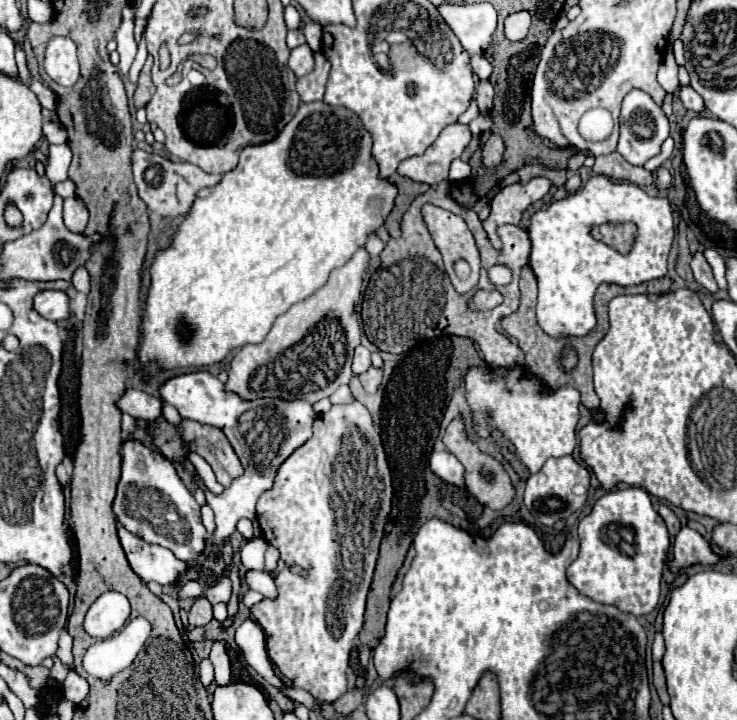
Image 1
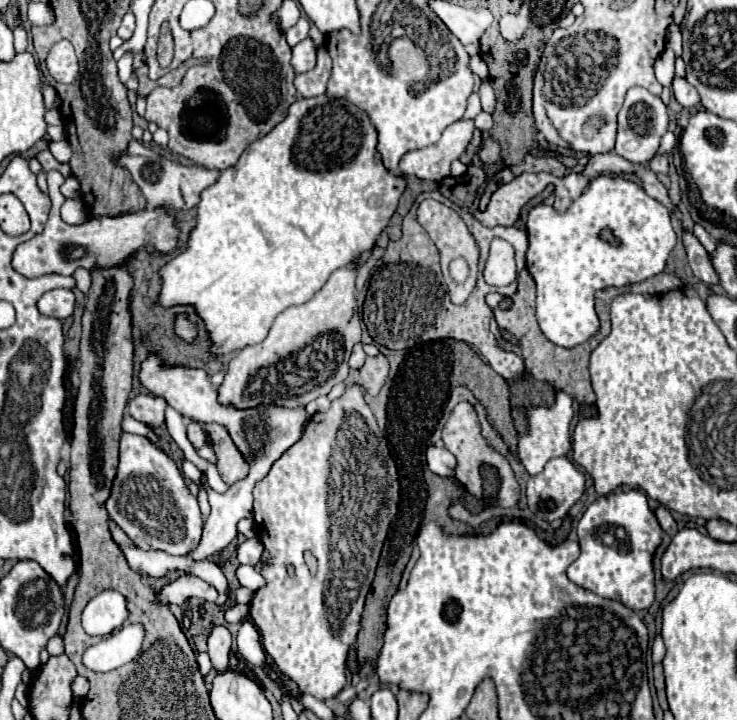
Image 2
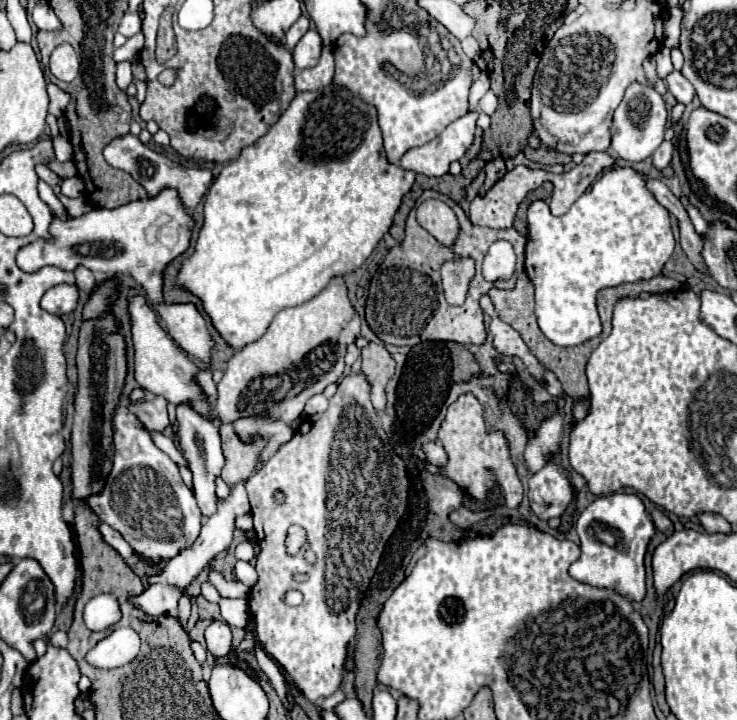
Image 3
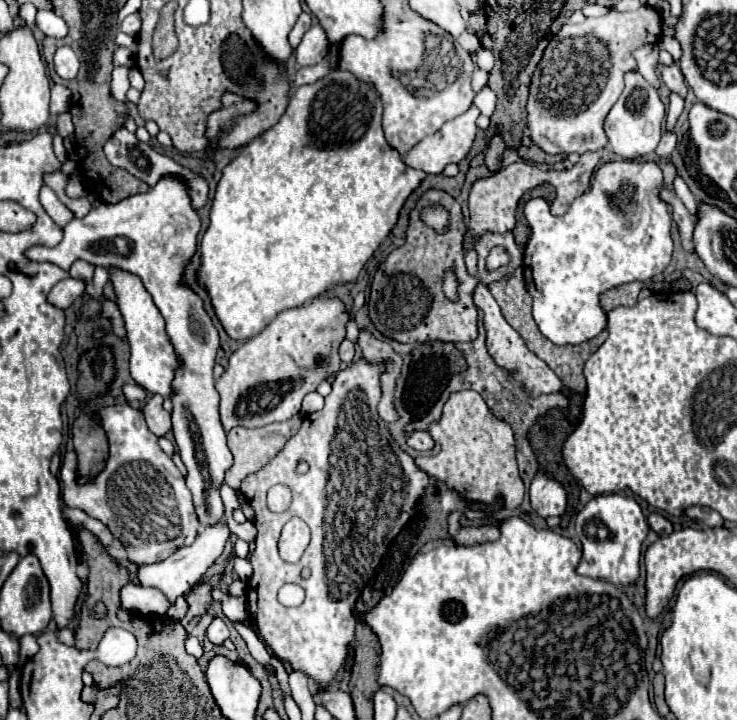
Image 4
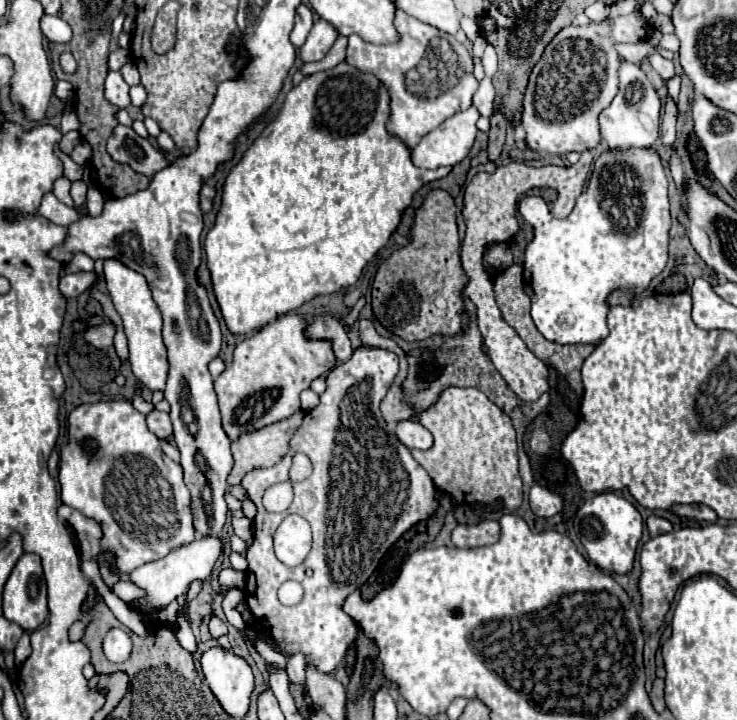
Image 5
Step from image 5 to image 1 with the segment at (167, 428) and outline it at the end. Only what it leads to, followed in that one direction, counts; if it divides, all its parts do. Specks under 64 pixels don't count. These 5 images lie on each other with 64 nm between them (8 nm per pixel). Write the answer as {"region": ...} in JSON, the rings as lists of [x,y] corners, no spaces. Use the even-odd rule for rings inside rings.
{"region":[[[128,388],[126,394],[120,398],[118,406],[120,406],[122,412],[134,416],[136,420],[152,422],[152,420],[158,420],[162,416],[164,402],[158,396],[150,396],[146,392],[142,392],[142,390]]]}

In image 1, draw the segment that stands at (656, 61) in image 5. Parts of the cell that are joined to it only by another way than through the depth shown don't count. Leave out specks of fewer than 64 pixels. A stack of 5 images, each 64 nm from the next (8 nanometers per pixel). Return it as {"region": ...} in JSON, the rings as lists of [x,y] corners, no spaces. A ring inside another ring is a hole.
{"region":[[[680,86],[678,88],[678,98],[682,100],[686,110],[694,110],[694,112],[702,112],[704,110],[704,102],[702,96],[692,88],[692,86]]]}

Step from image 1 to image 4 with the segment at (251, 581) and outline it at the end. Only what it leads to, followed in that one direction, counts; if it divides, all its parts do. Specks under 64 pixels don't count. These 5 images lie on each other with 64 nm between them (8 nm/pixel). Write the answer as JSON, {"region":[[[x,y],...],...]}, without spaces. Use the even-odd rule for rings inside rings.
{"region":[[[236,556],[234,558],[234,570],[240,576],[240,580],[248,580],[252,576],[252,566],[250,566],[250,562],[246,558],[238,558]]]}

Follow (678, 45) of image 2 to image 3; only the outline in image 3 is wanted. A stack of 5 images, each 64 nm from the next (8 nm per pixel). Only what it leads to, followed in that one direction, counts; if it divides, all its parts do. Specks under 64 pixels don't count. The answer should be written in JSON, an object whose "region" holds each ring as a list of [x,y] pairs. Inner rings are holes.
{"region":[[[672,6],[668,8],[666,22],[664,22],[664,46],[672,48],[678,46],[678,36],[681,34],[682,8]]]}

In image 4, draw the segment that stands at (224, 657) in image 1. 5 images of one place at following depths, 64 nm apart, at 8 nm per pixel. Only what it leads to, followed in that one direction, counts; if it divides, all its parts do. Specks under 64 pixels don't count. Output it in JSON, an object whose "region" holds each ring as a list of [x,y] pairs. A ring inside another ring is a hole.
{"region":[[[214,618],[212,624],[208,626],[208,638],[210,638],[210,642],[212,644],[222,644],[228,636],[230,636],[230,632],[228,632],[228,626],[224,624],[224,620]]]}

